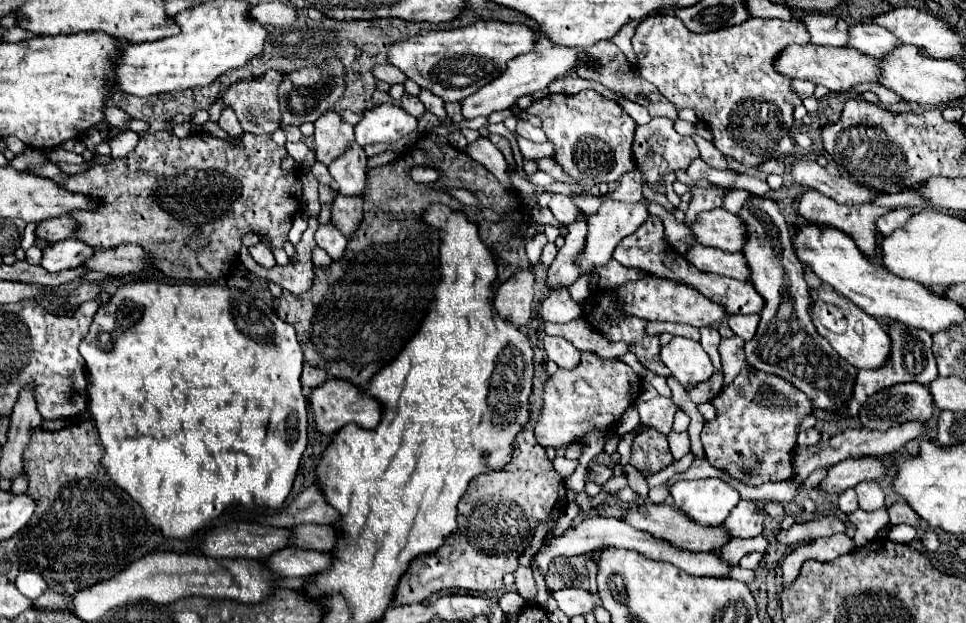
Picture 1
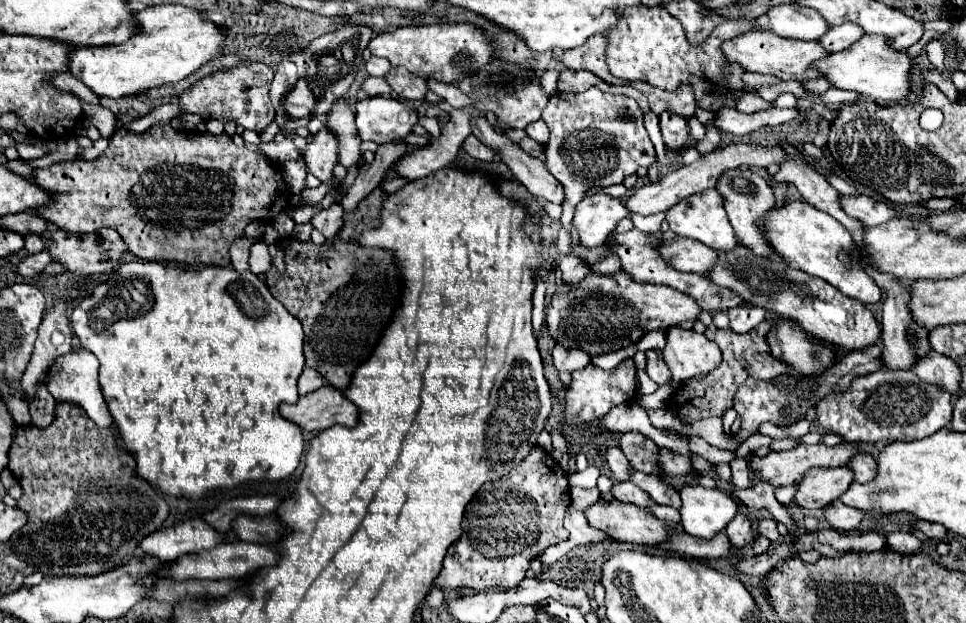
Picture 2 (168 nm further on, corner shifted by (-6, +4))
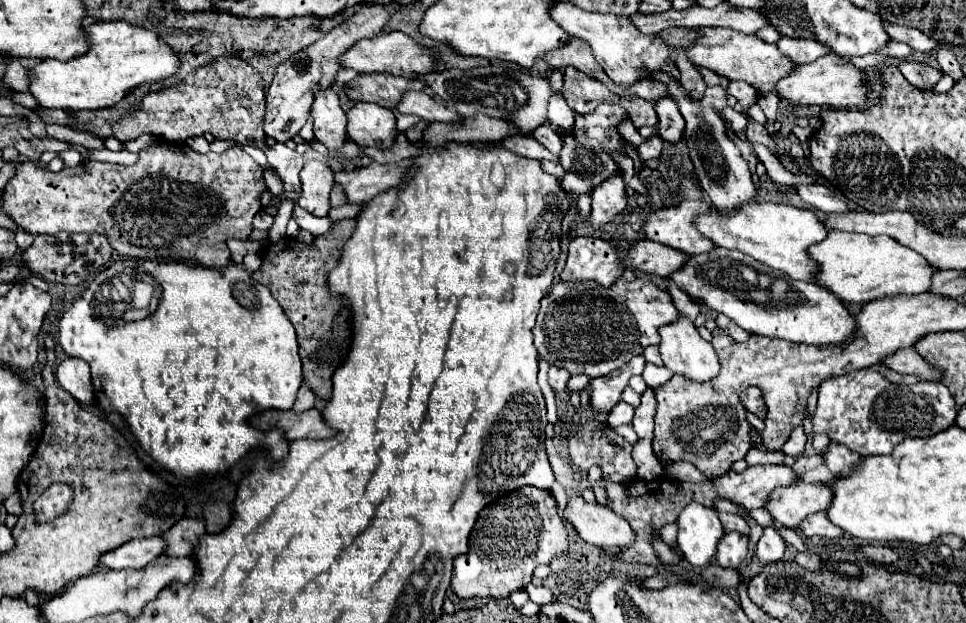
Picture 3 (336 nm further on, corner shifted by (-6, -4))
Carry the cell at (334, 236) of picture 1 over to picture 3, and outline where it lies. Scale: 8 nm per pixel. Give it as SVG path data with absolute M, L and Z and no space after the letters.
M295 205L295 209L293 209L293 219L299 223L301 229L313 233L315 237L329 233L331 227L333 227L333 221L331 221L329 217L315 217L315 215L307 213L305 209L301 209L301 207L297 207L297 205Z

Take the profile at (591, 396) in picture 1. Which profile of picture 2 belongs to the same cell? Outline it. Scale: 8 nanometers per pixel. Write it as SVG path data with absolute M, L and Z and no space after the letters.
M625 359L619 363L617 369L603 371L595 365L587 365L585 369L579 369L573 373L573 383L567 391L567 409L565 409L565 423L567 425L589 425L599 421L603 415L611 411L613 405L621 405L629 401L635 395L635 361Z

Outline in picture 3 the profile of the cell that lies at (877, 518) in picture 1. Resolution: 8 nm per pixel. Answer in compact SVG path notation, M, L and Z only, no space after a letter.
M819 511L819 513L809 515L809 517L799 525L799 529L801 529L803 535L807 535L807 537L821 535L821 537L827 537L827 539L839 539L839 537L845 535L843 529L839 529L837 525L833 525L833 523L827 519L827 513L825 513L825 511Z

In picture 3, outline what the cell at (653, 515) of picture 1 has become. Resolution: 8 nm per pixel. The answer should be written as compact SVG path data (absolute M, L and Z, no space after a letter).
M581 495L569 499L563 517L577 529L581 539L605 551L619 551L635 541L635 531L623 517L605 505L585 503Z

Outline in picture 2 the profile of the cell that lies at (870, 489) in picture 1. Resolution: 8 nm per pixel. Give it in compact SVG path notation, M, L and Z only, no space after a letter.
M859 451L857 455L853 455L847 463L847 467L853 471L855 475L855 481L859 483L865 483L865 481L871 481L875 477L875 469L877 469L877 463L875 463L875 457L867 451Z

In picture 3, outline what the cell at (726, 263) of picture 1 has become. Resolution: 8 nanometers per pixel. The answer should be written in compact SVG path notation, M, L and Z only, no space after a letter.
M645 239L645 241L637 241L631 247L627 267L639 267L641 271L667 277L671 273L681 271L681 267L687 265L687 261L689 261L687 253Z

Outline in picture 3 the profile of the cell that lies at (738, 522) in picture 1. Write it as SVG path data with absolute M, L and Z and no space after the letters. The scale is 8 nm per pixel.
M725 533L719 541L715 559L721 567L737 569L747 557L747 547L749 547L749 537L741 533Z

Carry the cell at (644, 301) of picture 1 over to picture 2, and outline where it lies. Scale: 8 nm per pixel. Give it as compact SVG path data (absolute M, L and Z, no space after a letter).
M589 271L577 285L557 285L551 303L545 307L545 323L555 343L569 349L583 349L593 357L633 345L649 331L697 319L699 313L701 309L689 299L689 295L669 289L667 285L637 283L627 277L627 273L603 275Z

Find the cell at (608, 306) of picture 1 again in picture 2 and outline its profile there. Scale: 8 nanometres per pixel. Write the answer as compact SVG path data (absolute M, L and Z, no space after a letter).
M659 349L647 351L647 375L657 385L661 385L661 383L665 383L665 381L671 379L671 373L669 373L669 369L667 369L667 365L665 365Z

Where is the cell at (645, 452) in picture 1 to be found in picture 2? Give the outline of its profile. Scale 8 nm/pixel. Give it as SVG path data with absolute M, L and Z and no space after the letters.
M627 431L619 433L619 449L625 453L629 463L643 473L653 475L683 475L691 469L691 459L683 455L673 455L667 449L657 447L651 439L641 433Z

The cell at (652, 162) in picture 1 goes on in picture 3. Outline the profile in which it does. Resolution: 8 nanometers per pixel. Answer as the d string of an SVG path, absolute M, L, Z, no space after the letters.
M663 97L663 101L657 101L655 111L657 111L657 117L659 117L657 131L659 131L661 139L669 141L669 143L681 141L683 131L685 131L685 119L679 113L677 101L671 99L671 97Z

